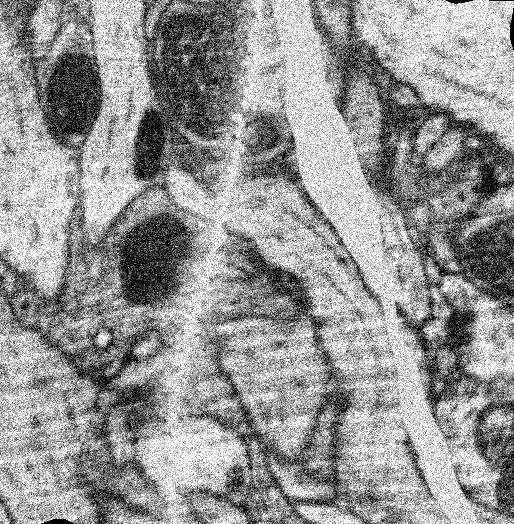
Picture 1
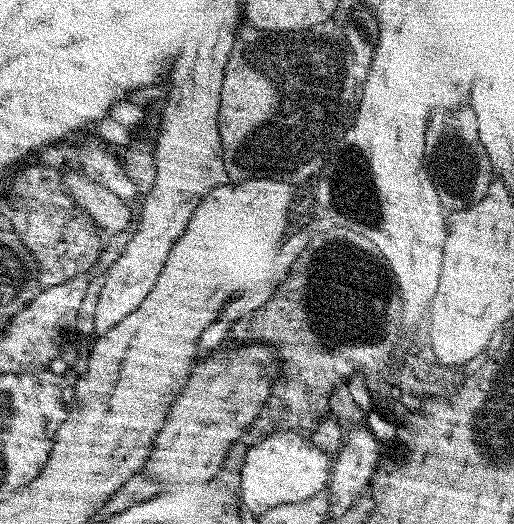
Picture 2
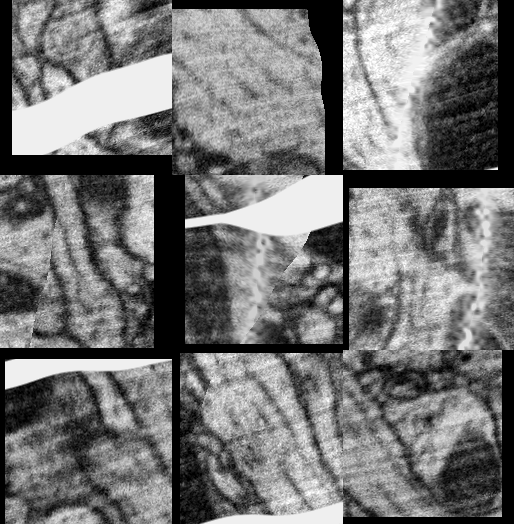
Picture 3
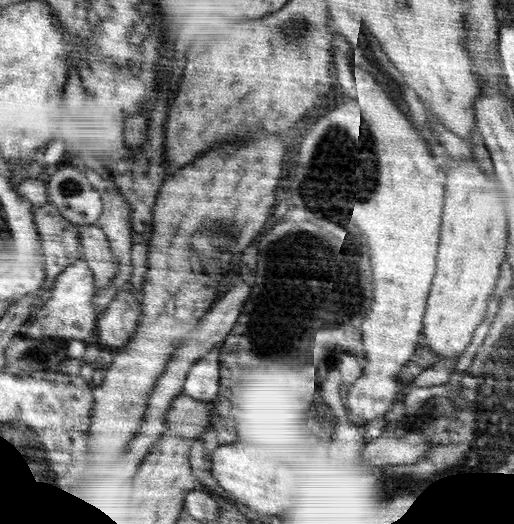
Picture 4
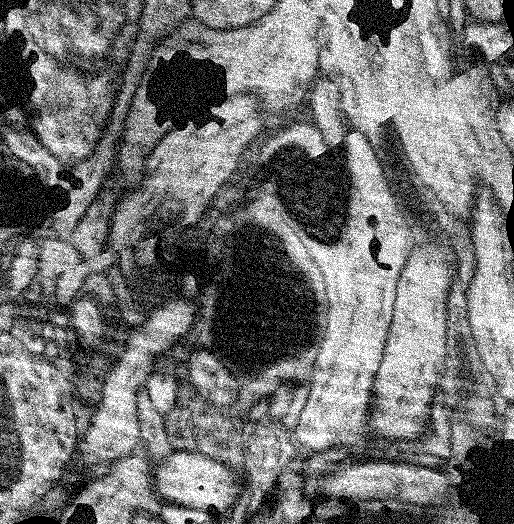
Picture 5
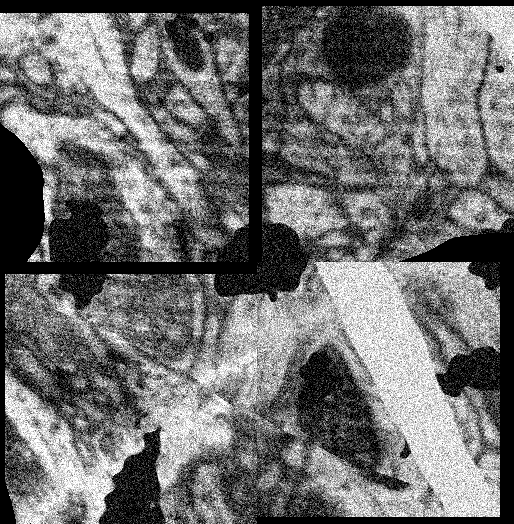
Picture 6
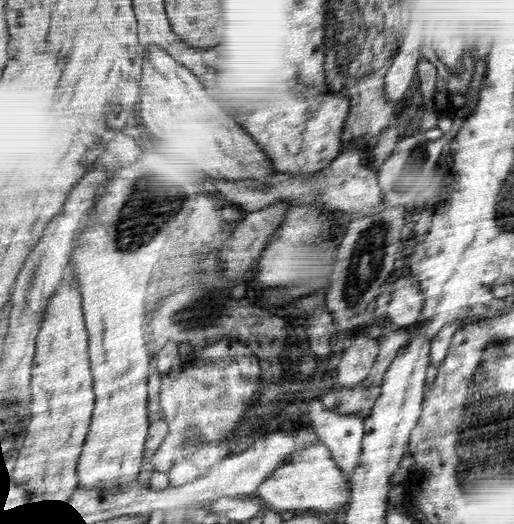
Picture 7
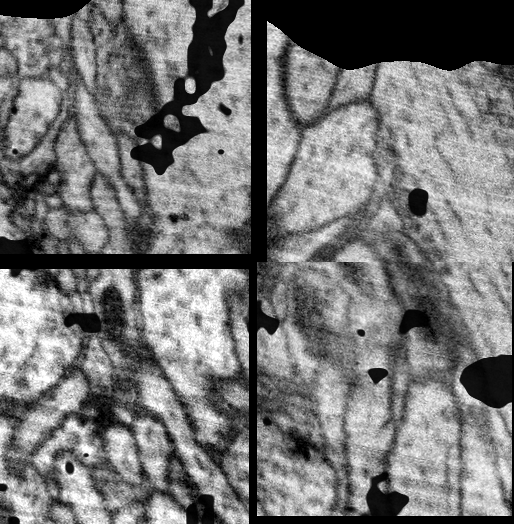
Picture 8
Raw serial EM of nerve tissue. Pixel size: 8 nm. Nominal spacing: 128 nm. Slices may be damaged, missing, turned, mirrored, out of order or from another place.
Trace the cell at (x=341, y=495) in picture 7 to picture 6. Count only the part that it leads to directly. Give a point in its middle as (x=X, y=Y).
(x=296, y=212)

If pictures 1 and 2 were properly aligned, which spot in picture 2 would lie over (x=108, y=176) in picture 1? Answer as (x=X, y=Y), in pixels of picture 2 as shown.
(x=409, y=225)

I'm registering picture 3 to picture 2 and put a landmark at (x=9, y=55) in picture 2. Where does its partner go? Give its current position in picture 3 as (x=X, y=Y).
(x=244, y=74)

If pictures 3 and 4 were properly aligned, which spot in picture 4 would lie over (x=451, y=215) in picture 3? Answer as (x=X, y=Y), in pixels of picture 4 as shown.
(x=331, y=29)

